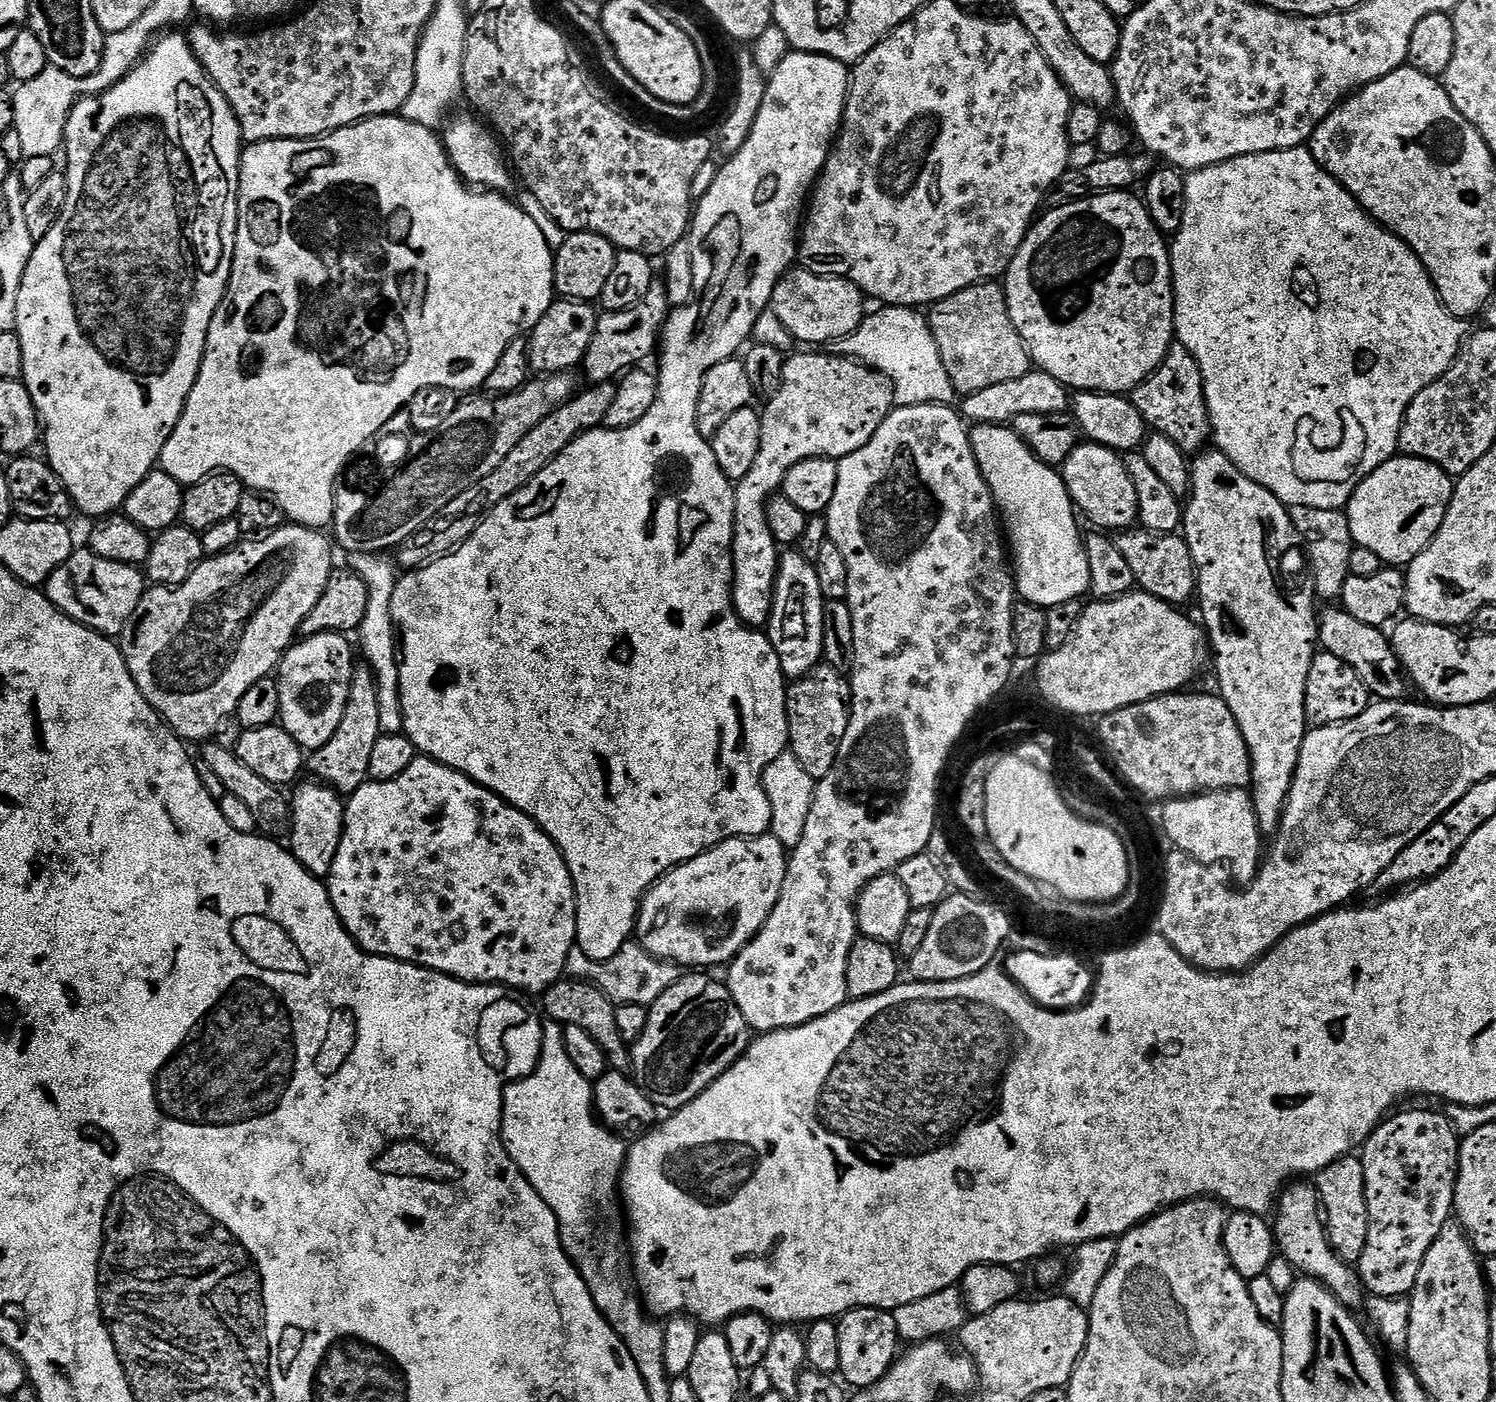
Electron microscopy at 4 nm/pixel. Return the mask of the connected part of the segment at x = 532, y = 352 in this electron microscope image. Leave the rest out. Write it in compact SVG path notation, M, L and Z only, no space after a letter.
M553 299L552 305L527 337L529 369L536 374L572 372L579 369L584 363L586 350L590 350L590 338L594 338L597 315L597 309L591 303Z

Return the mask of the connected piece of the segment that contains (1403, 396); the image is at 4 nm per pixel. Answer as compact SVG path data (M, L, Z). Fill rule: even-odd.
M1304 146L1282 148L1278 152L1246 154L1242 158L1230 158L1221 164L1206 166L1196 172L1187 173L1186 215L1182 217L1180 231L1171 237L1170 255L1172 258L1172 295L1176 297L1174 336L1179 344L1186 346L1186 350L1190 350L1190 354L1194 354L1194 358L1202 370L1204 397L1208 403L1208 413L1212 423L1215 447L1222 454L1226 454L1226 458L1230 458L1230 462L1234 462L1234 466L1238 466L1238 470L1242 470L1242 474L1246 474L1246 478L1250 478L1254 482L1258 482L1258 486L1270 490L1270 494L1274 494L1289 509L1294 506L1310 506L1318 510L1330 510L1331 508L1347 509L1348 499L1354 494L1357 486L1367 476L1374 474L1374 470L1378 470L1378 466L1382 466L1387 460L1391 460L1393 456L1397 455L1400 447L1400 427L1410 402L1414 402L1414 398L1418 398L1418 394L1422 394L1422 390L1426 390L1426 386L1430 386L1430 382L1442 378L1442 374L1446 374L1446 370L1450 370L1450 366L1456 361L1456 356L1459 354L1460 348L1466 339L1466 331L1464 332L1464 328L1466 328L1465 321L1448 312L1447 306L1440 300L1440 296L1436 292L1436 287L1430 278L1430 274L1422 266L1419 258L1410 250L1410 246L1403 244L1393 232L1383 228L1369 212L1364 211L1360 203L1314 159L1311 151Z

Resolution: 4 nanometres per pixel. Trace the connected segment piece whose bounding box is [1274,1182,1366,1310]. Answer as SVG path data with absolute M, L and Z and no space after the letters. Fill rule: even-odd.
M1292 1182L1280 1194L1280 1199L1274 1208L1274 1231L1276 1247L1292 1264L1297 1273L1307 1279L1317 1280L1325 1284L1329 1290L1341 1300L1345 1308L1356 1310L1365 1303L1366 1289L1360 1283L1360 1273L1351 1264L1345 1264L1330 1246L1326 1221L1322 1215L1320 1195L1315 1187L1308 1182Z

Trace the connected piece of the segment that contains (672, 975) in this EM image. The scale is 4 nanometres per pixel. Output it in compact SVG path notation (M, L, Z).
M629 942L614 954L609 960L591 960L582 954L578 947L572 948L566 958L565 973L574 980L587 980L589 984L595 984L606 994L613 1004L653 1004L674 982L680 979L682 972L677 965L668 960L660 960L652 956L639 942Z

